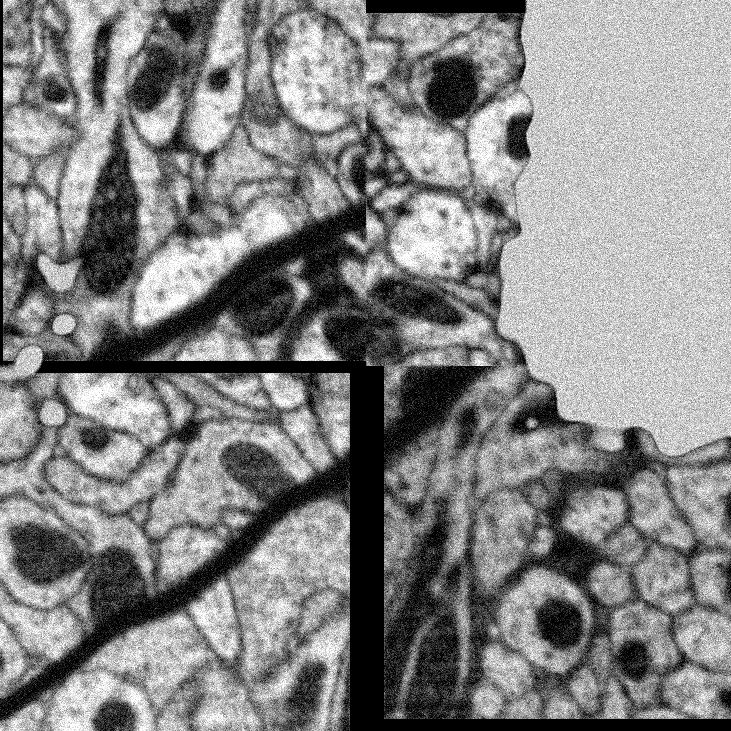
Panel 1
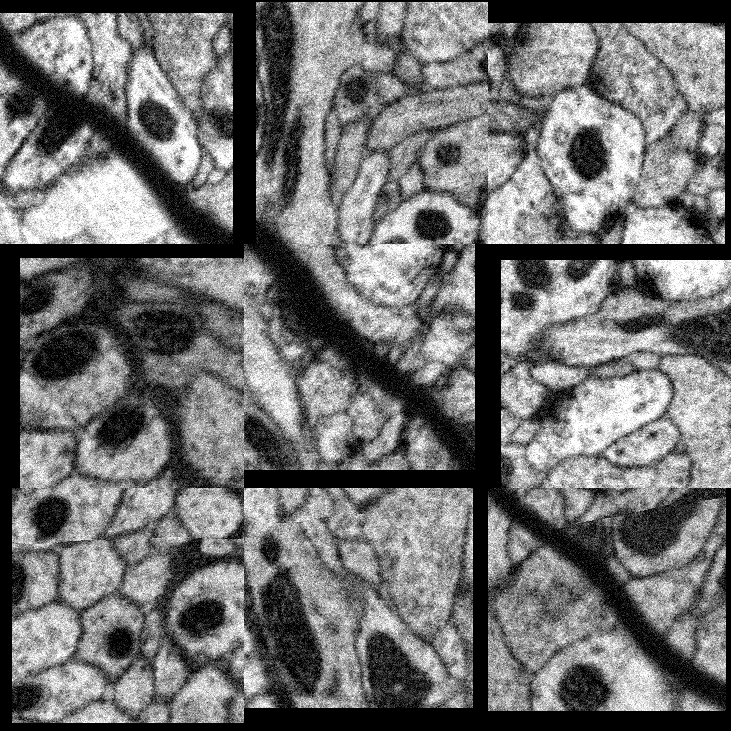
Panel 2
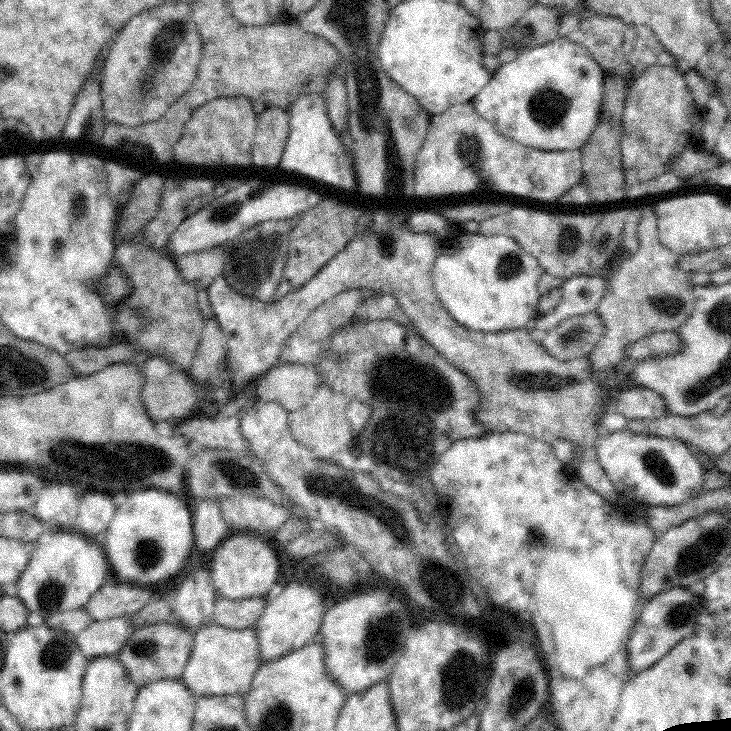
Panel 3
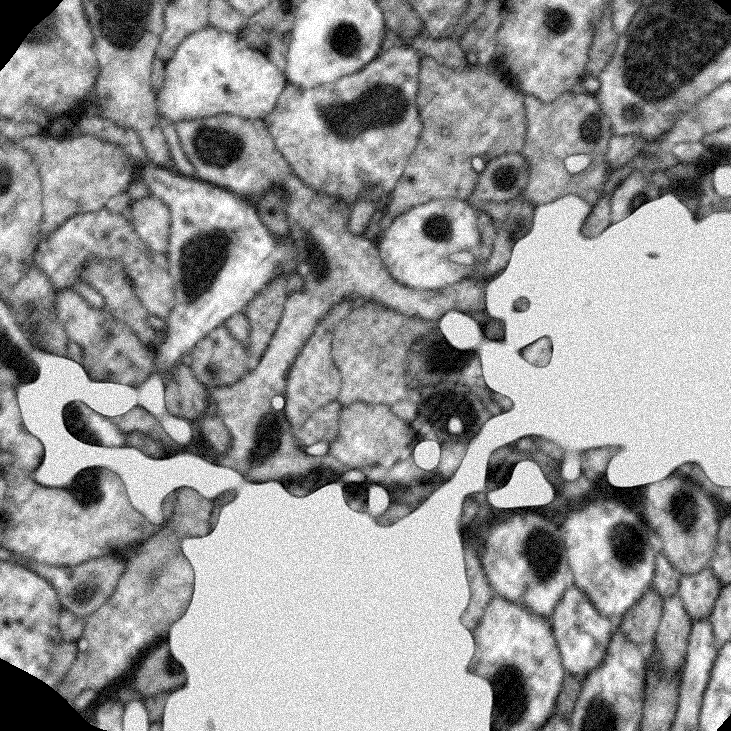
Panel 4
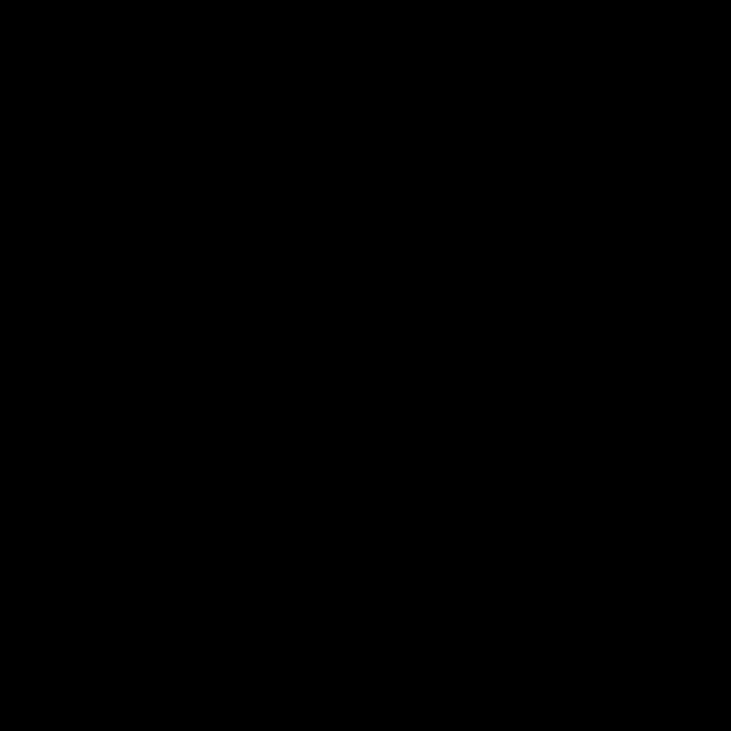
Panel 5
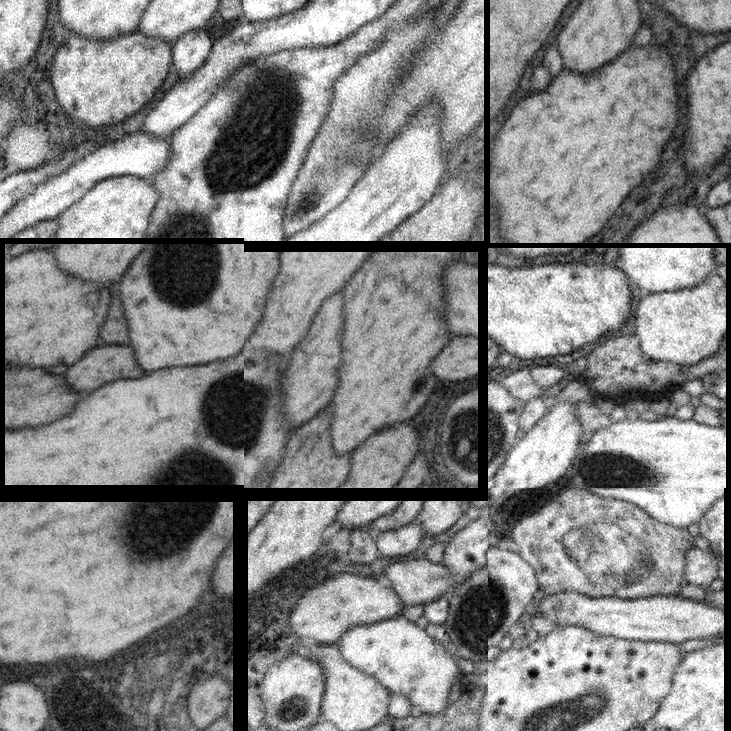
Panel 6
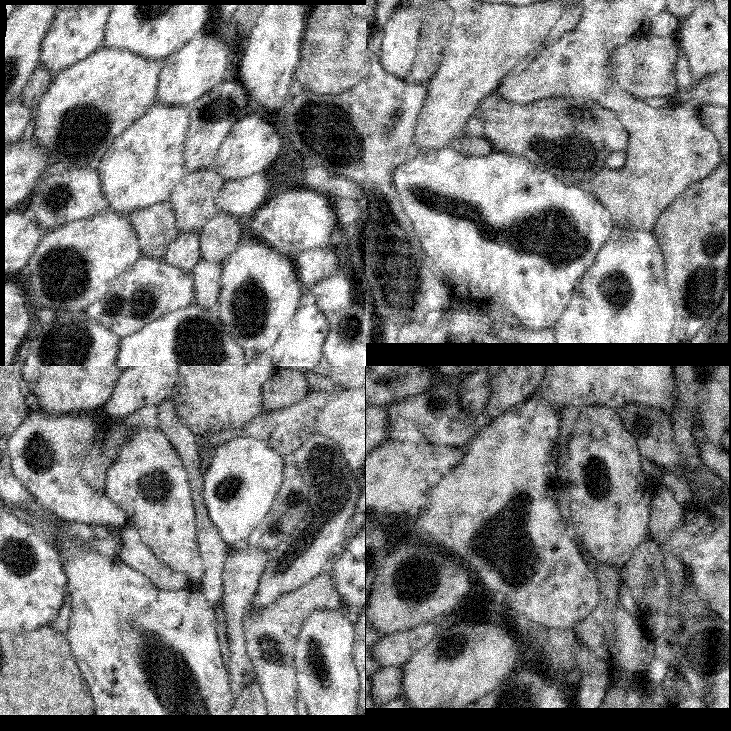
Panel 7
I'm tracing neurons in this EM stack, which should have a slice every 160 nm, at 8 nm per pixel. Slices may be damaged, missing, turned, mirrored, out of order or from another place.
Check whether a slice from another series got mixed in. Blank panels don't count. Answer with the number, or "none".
6

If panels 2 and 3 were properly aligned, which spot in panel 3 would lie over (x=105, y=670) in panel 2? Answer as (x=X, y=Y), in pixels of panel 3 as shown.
(x=108, y=679)

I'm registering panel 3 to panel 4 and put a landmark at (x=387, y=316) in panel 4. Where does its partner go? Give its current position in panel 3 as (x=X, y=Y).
(x=414, y=314)

